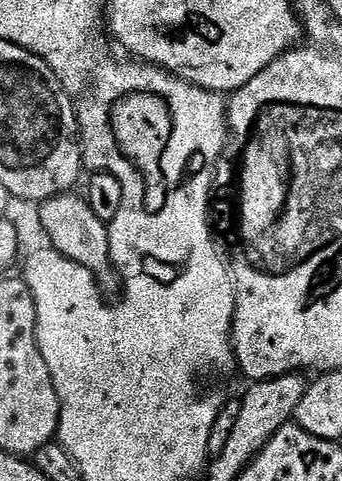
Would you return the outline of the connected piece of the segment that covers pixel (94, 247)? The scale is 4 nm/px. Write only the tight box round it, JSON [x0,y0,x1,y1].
[37,193,120,292]

